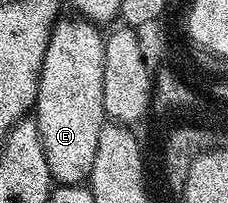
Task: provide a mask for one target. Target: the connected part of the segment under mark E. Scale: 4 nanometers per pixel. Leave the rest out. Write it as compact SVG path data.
M72 16L73 18L62 17L53 26L51 32L51 40L47 44L47 52L43 56L43 68L41 69L41 79L39 80L39 88L37 89L37 105L35 107L35 117L37 119L37 127L39 128L39 136L43 140L43 156L47 156L47 168L51 172L54 183L62 186L79 186L88 179L89 174L93 171L95 164L95 148L99 148L99 132L105 127L106 116L103 108L103 74L104 74L104 52L105 41L103 34L100 34L98 23L88 22L86 18L80 16Z

